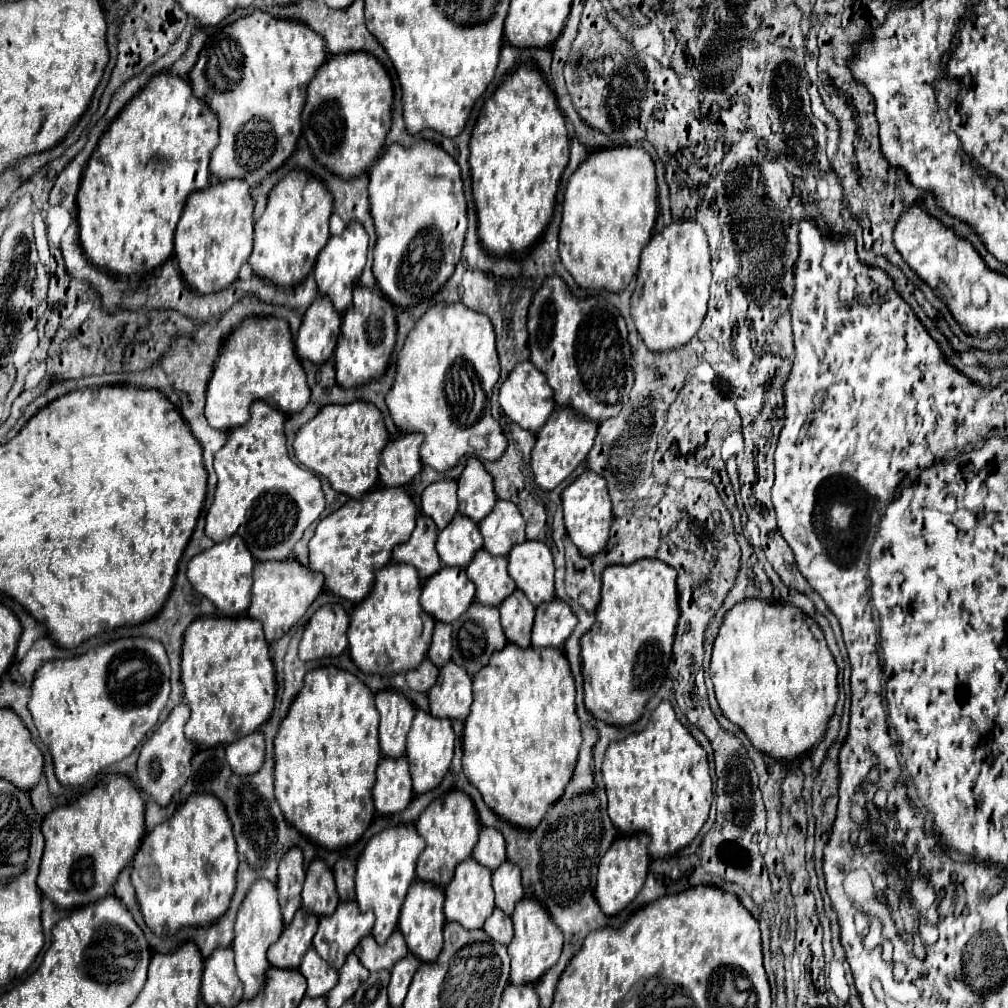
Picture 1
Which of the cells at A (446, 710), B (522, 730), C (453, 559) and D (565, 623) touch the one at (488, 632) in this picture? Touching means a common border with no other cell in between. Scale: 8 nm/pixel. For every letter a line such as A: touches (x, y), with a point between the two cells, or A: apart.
A: touches (461, 666)
B: touches (489, 658)
C: apart
D: apart

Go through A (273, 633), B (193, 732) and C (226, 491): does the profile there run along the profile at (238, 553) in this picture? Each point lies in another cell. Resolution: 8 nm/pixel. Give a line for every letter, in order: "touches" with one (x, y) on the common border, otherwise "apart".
A: touches (250, 589)
B: touches (233, 616)
C: touches (243, 541)

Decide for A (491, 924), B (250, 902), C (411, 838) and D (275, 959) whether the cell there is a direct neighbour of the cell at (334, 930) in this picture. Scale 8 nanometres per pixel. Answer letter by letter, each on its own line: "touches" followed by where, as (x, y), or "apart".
A: apart
B: apart
C: touches (365, 910)
D: touches (315, 932)

